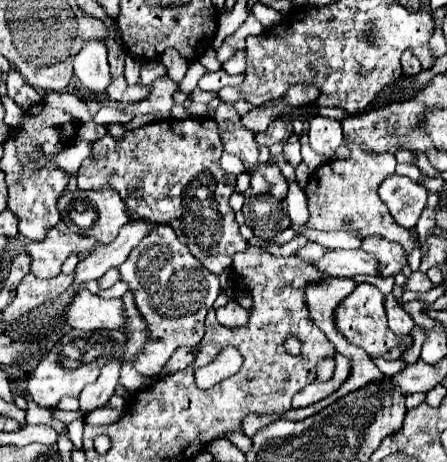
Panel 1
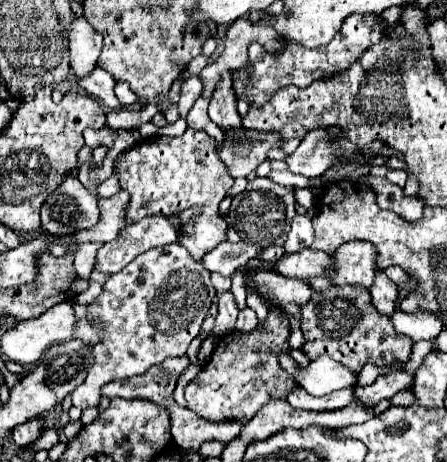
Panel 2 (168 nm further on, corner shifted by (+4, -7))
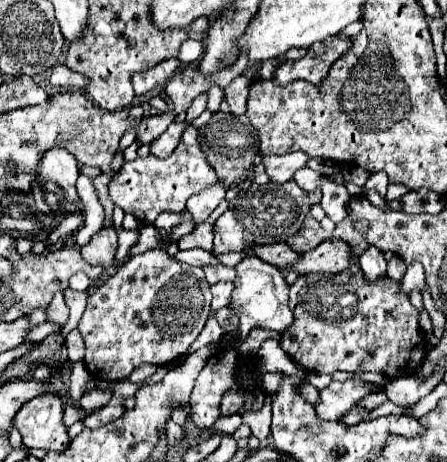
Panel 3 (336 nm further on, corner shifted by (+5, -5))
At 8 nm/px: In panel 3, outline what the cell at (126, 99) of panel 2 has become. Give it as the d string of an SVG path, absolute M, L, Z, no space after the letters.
M167 58L163 62L159 62L157 66L137 72L133 74L133 88L137 96L145 96L161 86L165 86L165 82L175 74L175 70L181 66L181 62L177 58Z

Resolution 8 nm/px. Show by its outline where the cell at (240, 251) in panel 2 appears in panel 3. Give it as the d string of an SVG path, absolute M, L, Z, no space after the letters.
M193 248L193 250L179 250L173 254L173 258L177 262L185 262L189 266L205 266L205 264L211 264L211 266L217 266L219 262L211 256L211 252L207 250L201 250L201 248Z

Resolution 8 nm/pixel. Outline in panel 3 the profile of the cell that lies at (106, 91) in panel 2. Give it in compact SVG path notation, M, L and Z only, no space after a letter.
M59 66L59 68L53 68L51 84L53 84L53 86L69 86L69 88L83 90L83 86L85 86L87 82L85 82L83 76L79 76L77 72L71 72L67 66Z

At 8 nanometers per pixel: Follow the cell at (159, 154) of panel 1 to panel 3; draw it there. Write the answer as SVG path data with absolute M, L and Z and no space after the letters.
M189 126L181 136L179 146L165 160L149 154L133 162L123 162L121 172L109 184L109 196L115 206L123 208L123 212L127 214L133 214L139 222L152 224L161 212L179 213L185 209L187 198L191 194L213 186L217 182L217 174L201 152L197 132L199 130L195 126Z

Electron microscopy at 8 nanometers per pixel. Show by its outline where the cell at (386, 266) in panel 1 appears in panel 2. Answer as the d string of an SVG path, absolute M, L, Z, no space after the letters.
M346 242L334 254L336 272L330 280L338 286L356 284L366 290L372 288L376 268L376 248L368 242Z

